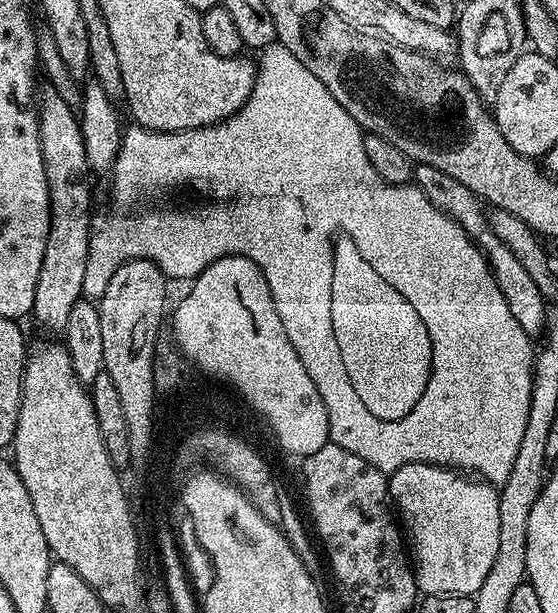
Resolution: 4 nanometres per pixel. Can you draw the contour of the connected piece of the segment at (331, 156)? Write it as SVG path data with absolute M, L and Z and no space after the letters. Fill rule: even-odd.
M277 42L262 49L258 56L256 81L250 98L233 116L226 118L223 122L211 124L205 128L182 130L181 132L149 132L148 129L139 126L131 127L123 129L120 138L120 152L116 156L116 161L110 173L110 179L112 179L112 208L106 209L101 216L99 213L93 215L92 218L90 250L86 254L86 274L82 277L82 290L87 299L98 302L102 298L104 288L110 282L116 267L120 264L125 264L128 260L142 260L147 257L147 259L153 260L161 268L169 281L185 280L185 282L191 282L202 274L202 270L206 270L206 266L218 262L218 258L226 258L227 256L250 258L250 262L254 262L254 266L258 266L262 270L262 274L266 278L266 286L270 286L270 294L274 298L274 310L278 310L278 318L282 318L282 326L286 329L286 338L290 338L294 350L298 350L298 358L302 358L302 366L306 366L306 374L310 374L310 379L313 380L318 394L322 394L322 402L326 402L328 438L331 443L342 446L342 450L350 450L350 454L358 454L358 458L362 458L362 462L370 462L370 466L374 466L385 474L397 472L403 464L439 464L453 470L459 470L464 474L475 474L481 481L493 486L504 484L506 478L510 478L514 458L518 455L518 446L522 446L522 433L526 431L526 418L530 418L532 365L534 363L533 337L525 328L518 326L518 321L515 320L514 314L510 314L510 306L506 306L506 298L502 298L502 290L498 290L496 280L492 276L492 270L488 267L488 261L484 253L476 247L472 237L455 220L448 219L448 215L445 212L438 210L438 206L434 206L434 202L430 202L430 198L426 198L426 194L422 194L420 188L413 186L411 183L397 185L384 183L383 178L378 174L378 170L374 170L374 166L370 166L370 158L366 158L365 133L362 131L360 124L354 122L354 118L350 118L350 114L346 114L346 110L342 110L342 106L338 106L334 94L330 94L330 90L326 90L326 86L322 86L322 82L318 82L318 78L314 78L314 74L310 74L310 70L306 70L306 66L302 66L302 62L298 62L298 58L294 58L294 54L290 54L290 50L286 50L286 46L282 46ZM470 356L484 360L484 368L480 368L480 372L472 372L472 376L480 376L480 380L468 380L468 384L472 384L472 392L476 392L476 384L480 384L480 388L484 388L484 396L480 396L480 408L484 408L484 420L420 420L420 416L416 416L416 420L396 420L396 424L390 423L392 418L396 418L400 414L408 414L410 412L408 408L426 406L426 404L430 404L430 406L436 404L436 408L448 408L448 404L438 404L438 402L448 396L448 392L452 390L454 382L462 376L462 364L466 364Z

